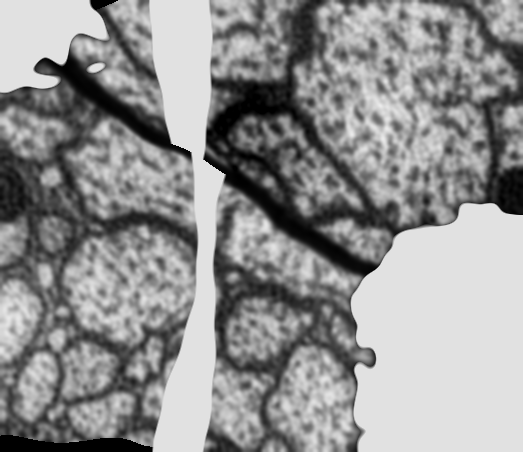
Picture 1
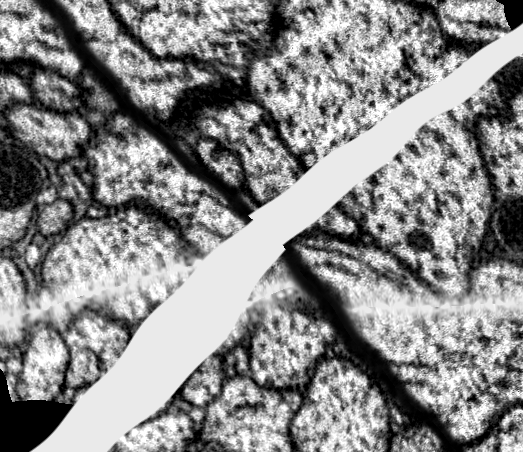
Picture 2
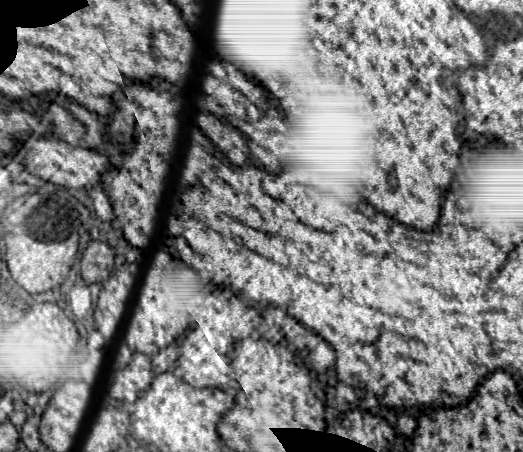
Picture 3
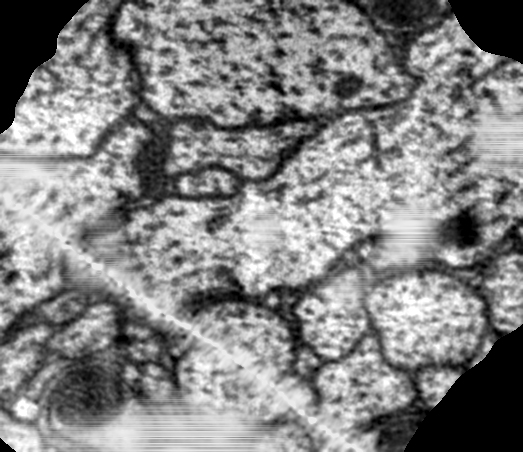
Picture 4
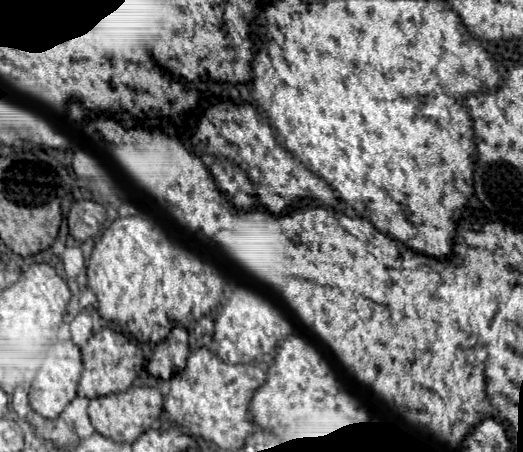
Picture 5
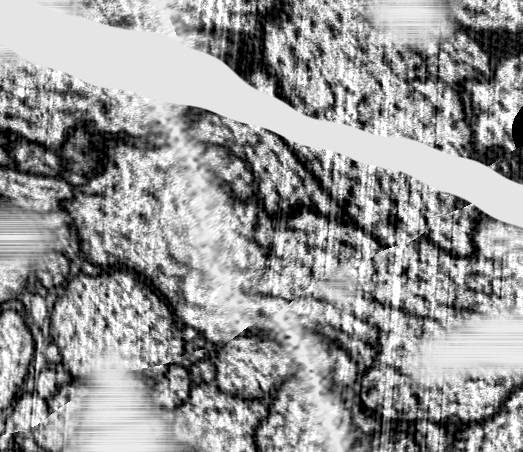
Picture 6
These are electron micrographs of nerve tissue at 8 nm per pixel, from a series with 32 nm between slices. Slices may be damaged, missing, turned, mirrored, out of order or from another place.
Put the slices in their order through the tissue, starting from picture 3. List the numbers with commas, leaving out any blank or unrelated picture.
3, 5, 1, 6, 2, 4

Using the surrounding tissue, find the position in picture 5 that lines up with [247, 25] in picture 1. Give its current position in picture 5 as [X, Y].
[211, 21]

